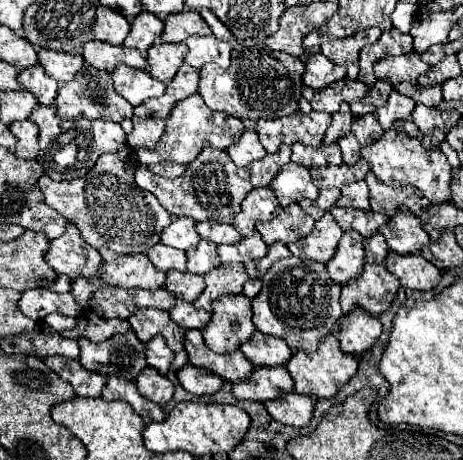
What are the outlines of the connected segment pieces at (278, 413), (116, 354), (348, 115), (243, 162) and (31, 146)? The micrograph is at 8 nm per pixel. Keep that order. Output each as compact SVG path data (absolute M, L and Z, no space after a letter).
M290 392L290 394L280 396L278 400L268 400L264 406L276 422L302 428L302 426L308 426L312 420L314 400L308 398L306 394Z
M132 328L128 332L124 332L124 334L114 334L112 338L104 340L102 344L92 344L86 338L80 338L78 344L80 344L80 350L82 350L82 354L78 358L80 364L84 368L88 368L92 372L98 372L98 374L104 374L104 376L116 374L118 378L134 382L138 378L138 374L148 366L146 364L146 346L136 338Z
M344 102L344 104L340 106L340 110L338 110L336 114L332 114L332 124L330 124L328 130L326 130L324 144L332 144L332 142L336 142L338 138L342 138L344 134L348 134L352 120L354 120L354 116L352 116L352 112L350 112L350 106Z
M246 130L240 136L240 140L236 144L232 144L226 152L230 154L230 158L236 166L244 166L244 168L248 168L252 162L266 156L266 150L258 142L258 134L254 130Z
M22 120L22 122L12 122L10 130L18 138L14 154L24 160L36 158L36 154L38 154L38 126L32 120Z

